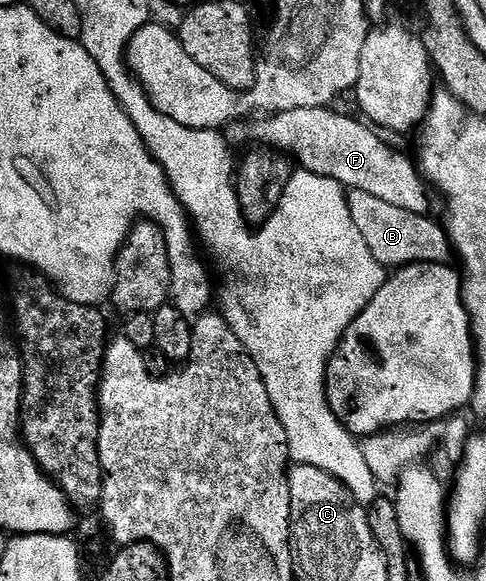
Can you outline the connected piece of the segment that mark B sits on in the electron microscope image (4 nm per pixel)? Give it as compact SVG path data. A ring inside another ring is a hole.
M349 190L346 196L350 217L354 217L358 233L362 233L374 261L381 263L384 268L399 269L409 267L412 263L447 264L453 258L447 230L441 224L439 227L432 217L410 213L410 209L398 209L398 205L378 201L378 197L370 197L370 193Z

